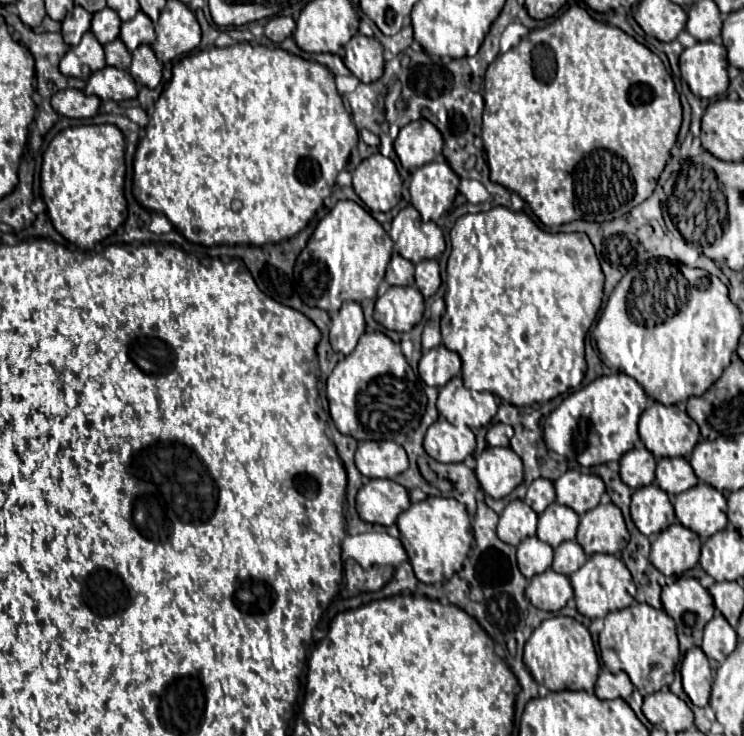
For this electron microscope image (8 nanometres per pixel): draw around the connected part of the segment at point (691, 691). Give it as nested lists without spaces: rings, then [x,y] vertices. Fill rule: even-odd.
[[[692,647],[682,659],[682,685],[686,695],[696,707],[706,707],[710,701],[710,685],[712,685],[712,669],[710,661],[700,647]]]

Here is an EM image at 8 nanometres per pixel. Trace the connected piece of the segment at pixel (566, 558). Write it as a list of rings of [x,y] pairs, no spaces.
[[[566,541],[554,549],[552,569],[562,575],[572,575],[578,567],[586,563],[586,559],[588,555],[582,551],[582,547],[576,541]]]

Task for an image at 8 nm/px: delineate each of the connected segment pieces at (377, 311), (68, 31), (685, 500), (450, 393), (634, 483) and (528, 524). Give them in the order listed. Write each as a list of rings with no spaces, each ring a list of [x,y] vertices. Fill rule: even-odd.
[[[388,287],[374,307],[374,319],[386,329],[406,333],[424,313],[424,299],[416,287]]]
[[[76,5],[74,11],[66,15],[66,19],[62,21],[62,37],[66,45],[78,45],[82,35],[90,29],[90,21],[92,21],[92,15],[86,9]]]
[[[706,483],[680,493],[674,501],[678,521],[698,533],[700,539],[708,539],[726,527],[726,509],[726,497]]]
[[[454,377],[450,379],[450,383],[446,383],[440,393],[438,393],[438,403],[436,403],[438,411],[442,417],[446,417],[452,425],[468,425],[471,429],[480,427],[486,427],[490,424],[492,418],[496,415],[498,405],[496,397],[489,392],[477,392],[473,393],[462,383],[460,377]]]
[[[636,445],[620,459],[620,477],[630,489],[654,483],[654,469],[656,469],[656,459],[642,445]]]
[[[522,499],[510,501],[498,523],[498,537],[508,545],[518,545],[522,539],[536,535],[538,515]]]

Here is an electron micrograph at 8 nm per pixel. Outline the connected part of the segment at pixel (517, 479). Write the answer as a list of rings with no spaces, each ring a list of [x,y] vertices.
[[[486,447],[476,459],[476,477],[486,495],[502,499],[522,483],[522,459],[510,447]]]

